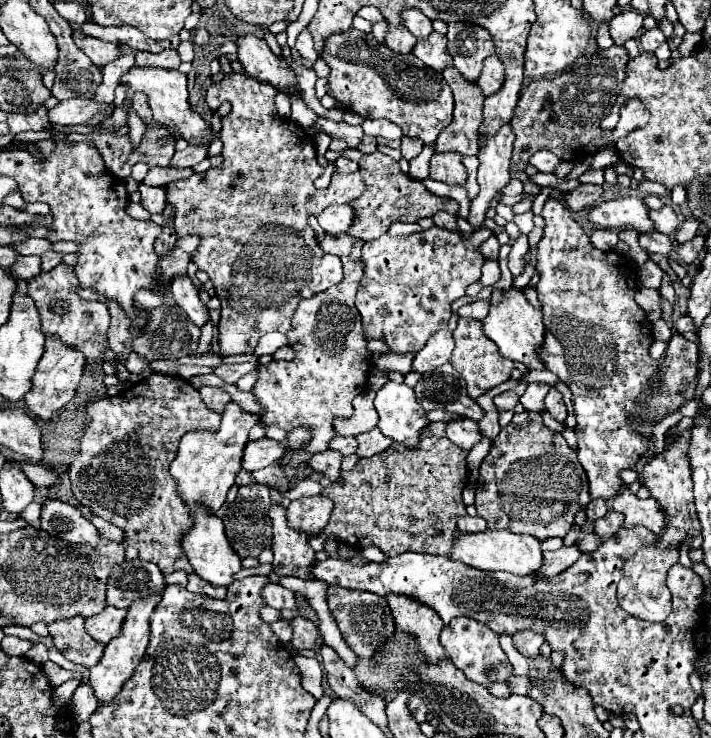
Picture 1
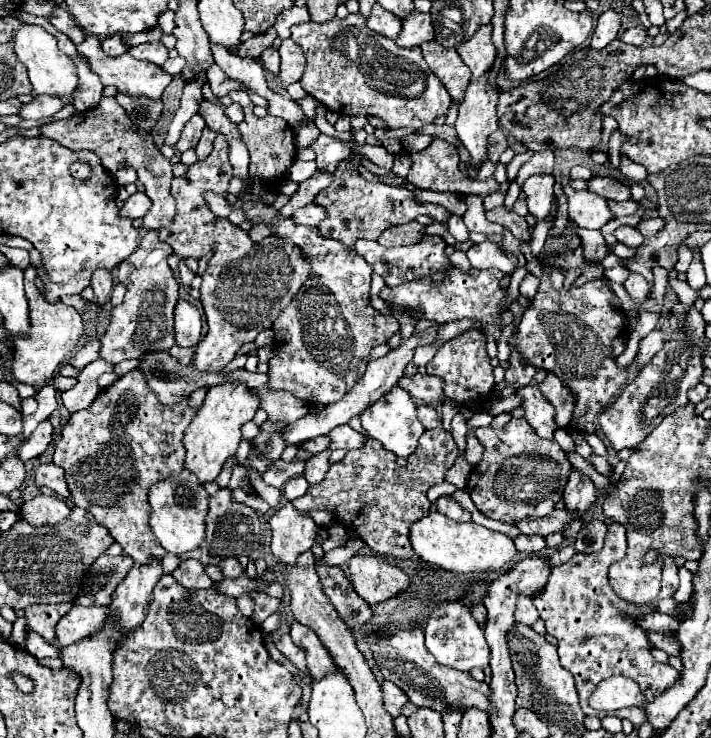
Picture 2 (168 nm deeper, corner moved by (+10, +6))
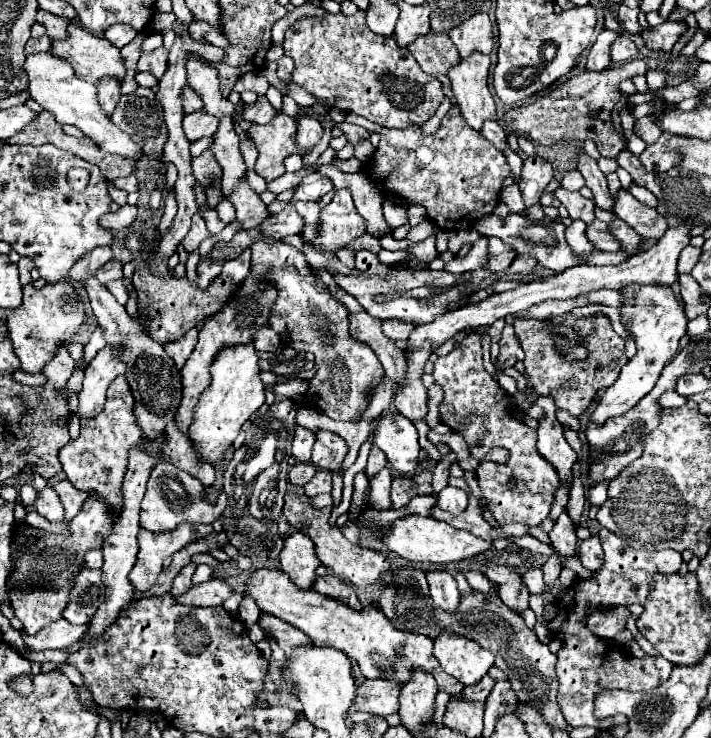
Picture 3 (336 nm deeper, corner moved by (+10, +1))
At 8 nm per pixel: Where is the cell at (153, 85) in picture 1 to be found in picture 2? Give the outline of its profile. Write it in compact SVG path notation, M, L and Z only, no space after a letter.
M88 35L86 41L78 45L78 51L88 59L92 71L100 75L100 81L102 81L104 87L106 87L106 85L114 85L120 93L130 95L130 97L142 97L142 95L144 95L144 97L148 97L148 99L160 101L164 89L166 89L166 87L170 85L170 81L172 81L172 75L166 73L166 71L162 71L158 65L138 61L138 59L134 59L134 57L128 55L128 53L124 53L124 55L120 55L120 57L116 57L116 59L104 55L104 53L100 51L100 39L98 39L96 35Z

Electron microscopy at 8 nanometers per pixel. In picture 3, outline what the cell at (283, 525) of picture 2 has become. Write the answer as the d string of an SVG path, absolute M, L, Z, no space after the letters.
M294 532L290 538L286 538L280 552L280 566L298 588L312 588L316 582L316 568L320 566L320 560L316 560L312 548L312 540L300 532Z

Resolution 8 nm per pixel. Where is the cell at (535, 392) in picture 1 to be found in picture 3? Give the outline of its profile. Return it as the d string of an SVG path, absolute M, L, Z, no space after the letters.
M540 396L536 400L538 406L544 408L546 418L540 420L538 426L538 452L542 458L546 458L554 470L558 472L558 482L560 486L566 486L566 490L570 492L572 486L572 466L578 458L578 454L570 448L570 444L566 442L564 434L562 434L562 424L556 420L554 410L556 404L550 396Z

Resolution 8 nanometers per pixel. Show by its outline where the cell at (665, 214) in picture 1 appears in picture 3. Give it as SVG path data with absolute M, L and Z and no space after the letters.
M580 152L580 156L578 156L578 170L582 172L582 176L586 180L586 186L594 194L594 204L598 204L604 210L612 210L614 202L612 202L608 186L606 186L606 176L598 168L596 160L590 158L586 152Z

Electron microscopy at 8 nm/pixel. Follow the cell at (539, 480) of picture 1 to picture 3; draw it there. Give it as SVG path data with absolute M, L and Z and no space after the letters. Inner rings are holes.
M468 334L460 340L460 344L448 354L436 360L434 364L434 382L444 388L444 402L440 404L440 420L458 432L464 442L468 444L468 450L472 458L478 460L476 468L476 480L480 484L482 494L488 500L488 508L492 510L494 518L498 524L526 524L526 526L538 526L542 520L548 518L550 506L554 502L554 492L558 490L558 480L556 480L556 470L552 464L546 464L546 460L536 452L536 430L526 426L520 420L514 420L514 408L510 396L500 388L498 382L492 380L492 376L484 370L482 364L482 344L478 334ZM494 446L504 446L510 452L510 460L504 466L498 466L494 462L486 462L484 456L494 448Z

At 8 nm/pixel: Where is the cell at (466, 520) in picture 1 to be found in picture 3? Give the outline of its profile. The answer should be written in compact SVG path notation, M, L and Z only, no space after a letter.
M446 486L438 496L438 506L446 512L452 512L452 514L460 514L466 510L468 506L468 496L464 490L460 488L454 488L454 486Z

